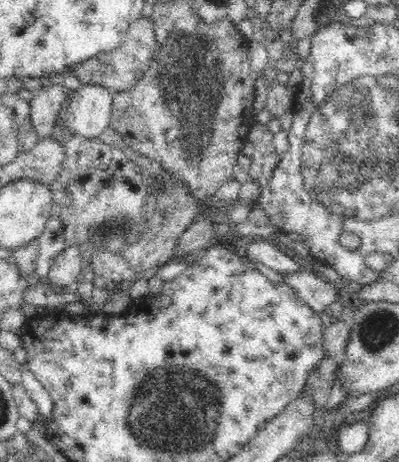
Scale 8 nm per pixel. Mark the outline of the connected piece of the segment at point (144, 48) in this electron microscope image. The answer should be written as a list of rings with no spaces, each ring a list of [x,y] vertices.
[[[140,17],[131,23],[131,26],[125,31],[120,45],[115,50],[112,49],[107,55],[98,54],[77,63],[75,66],[71,66],[71,72],[82,84],[100,85],[114,93],[131,89],[142,77],[142,74],[153,66],[154,53],[158,51],[154,30],[154,24],[150,17]]]

